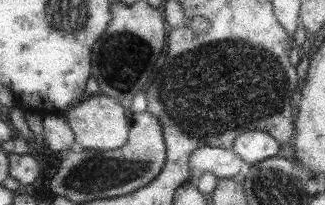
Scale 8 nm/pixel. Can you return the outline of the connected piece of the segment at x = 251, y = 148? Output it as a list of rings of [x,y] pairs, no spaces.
[[[255,130],[247,131],[237,137],[233,149],[248,167],[262,160],[279,156],[281,143],[268,132]]]

